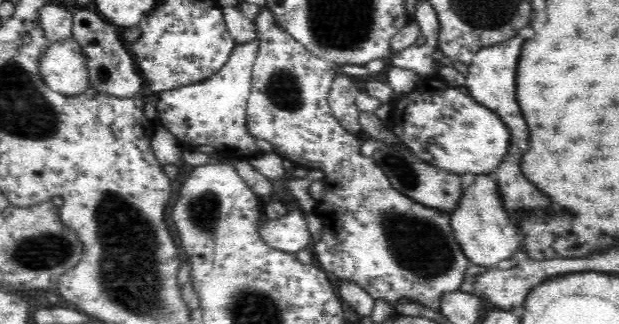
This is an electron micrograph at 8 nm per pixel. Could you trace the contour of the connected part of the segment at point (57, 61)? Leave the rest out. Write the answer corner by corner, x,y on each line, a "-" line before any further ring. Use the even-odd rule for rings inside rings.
73,36
47,45
39,57
39,73
57,93
80,95
90,87
87,55

